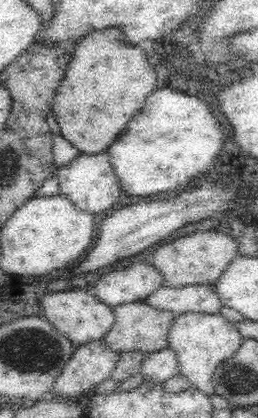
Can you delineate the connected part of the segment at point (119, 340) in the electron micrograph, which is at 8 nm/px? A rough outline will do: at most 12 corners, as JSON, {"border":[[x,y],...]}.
{"border":[[148,298],[116,305],[105,336],[121,352],[170,346],[179,313]]}

